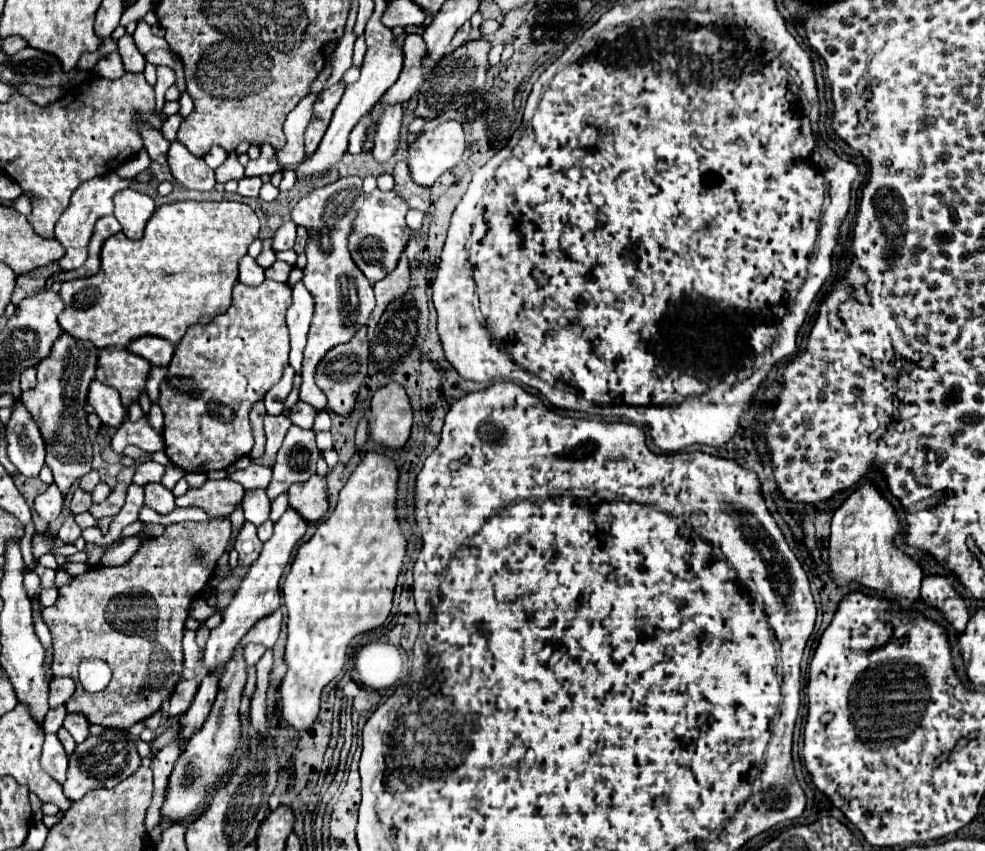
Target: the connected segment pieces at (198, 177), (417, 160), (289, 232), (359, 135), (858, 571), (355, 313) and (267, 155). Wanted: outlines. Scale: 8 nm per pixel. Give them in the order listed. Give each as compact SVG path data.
M174 141L170 145L168 165L170 165L174 179L188 189L212 191L216 185L214 171L206 165L206 161L202 157L196 157L190 151L186 151L186 147L178 141Z
M444 121L436 129L424 131L416 141L412 141L408 145L408 165L410 165L412 179L418 185L430 187L442 173L446 173L460 161L464 147L466 147L464 145L464 129L462 129L462 123L458 123L458 121Z
M292 221L282 223L280 229L272 237L272 249L276 253L278 251L284 251L284 249L292 249L294 247L294 241L296 241L296 225Z
M366 113L360 121L358 121L358 125L352 129L352 133L350 133L350 143L348 143L348 153L352 153L352 155L356 155L356 153L360 153L362 151L362 147L364 147L364 141L366 141L366 117L370 117L370 113Z
M872 483L860 485L832 517L832 533L828 539L830 577L838 587L858 583L862 587L890 595L894 601L916 603L920 599L920 583L924 573L916 559L908 557L902 547L896 547L898 515L894 507L880 495Z
M344 177L326 187L314 189L304 199L296 203L292 209L292 221L296 225L314 231L314 261L308 261L304 267L304 285L312 293L316 301L314 319L308 333L308 343L304 349L302 363L302 387L300 401L314 405L314 409L326 409L326 395L314 383L314 371L320 359L336 345L346 343L354 337L354 333L368 323L368 317L374 309L374 293L370 281L360 273L360 269L352 263L348 253L348 235L352 231L352 221L362 207L364 191L360 177Z
M264 143L260 145L260 149L262 149L262 155L256 159L256 161L250 161L248 165L246 165L246 169L244 169L244 175L264 175L264 173L276 173L276 171L280 171L282 169L282 165L276 161L276 157L274 157L274 149L268 143Z

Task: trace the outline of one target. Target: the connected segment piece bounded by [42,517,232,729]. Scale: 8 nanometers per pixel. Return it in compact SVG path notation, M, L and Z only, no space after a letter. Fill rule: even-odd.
M214 517L202 523L172 523L160 537L146 539L140 551L120 567L96 565L84 575L72 577L72 581L60 587L60 597L52 607L42 611L44 623L52 633L54 647L54 677L72 677L76 681L76 693L68 699L66 709L70 713L82 713L90 723L114 729L130 729L134 723L148 719L170 697L172 689L180 681L182 671L182 635L188 617L192 597L198 597L202 587L208 585L216 561L224 555L232 533L230 517ZM98 657L112 669L110 685L100 693L88 693L78 681L78 665L82 659Z

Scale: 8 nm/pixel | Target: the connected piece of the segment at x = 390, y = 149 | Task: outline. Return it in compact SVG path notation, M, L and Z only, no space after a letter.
M390 105L390 109L386 109L386 113L382 113L382 117L378 119L378 129L374 133L372 155L378 163L388 163L388 159L394 155L400 125L402 125L402 105Z

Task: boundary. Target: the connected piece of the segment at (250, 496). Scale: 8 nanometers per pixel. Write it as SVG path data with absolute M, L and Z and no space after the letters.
M250 489L250 491L246 491L242 507L244 507L246 521L254 523L256 527L262 525L270 515L270 499L266 495L266 489Z

